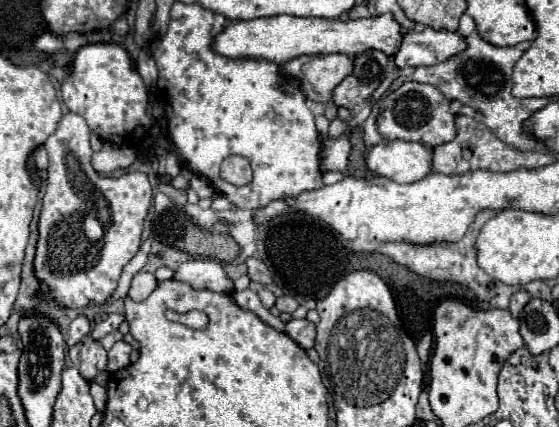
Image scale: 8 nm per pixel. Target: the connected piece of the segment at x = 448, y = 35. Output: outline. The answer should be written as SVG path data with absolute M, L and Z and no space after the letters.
M424 28L422 32L410 30L402 36L402 44L392 56L396 68L406 66L434 66L452 54L464 50L464 38L456 32Z

